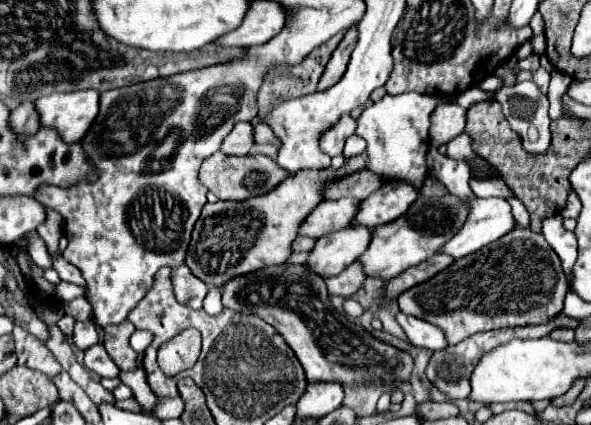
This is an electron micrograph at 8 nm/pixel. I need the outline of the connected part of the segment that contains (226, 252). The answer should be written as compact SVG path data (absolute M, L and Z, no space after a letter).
M365 153L349 159L349 163L343 165L339 171L325 169L293 173L269 195L245 199L241 203L207 203L193 227L185 265L209 287L223 287L233 277L259 271L261 267L281 265L291 255L291 241L297 237L297 223L301 223L301 219L305 219L305 215L309 215L309 211L321 201L323 181L361 171L363 161Z

